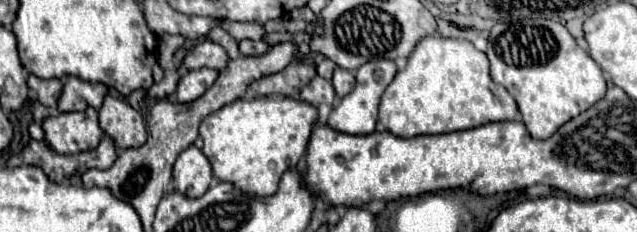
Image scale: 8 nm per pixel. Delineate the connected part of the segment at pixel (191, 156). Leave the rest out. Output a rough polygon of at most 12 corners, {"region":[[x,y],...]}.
{"region":[[189,145],[173,167],[175,191],[197,197],[213,181],[209,159]]}

